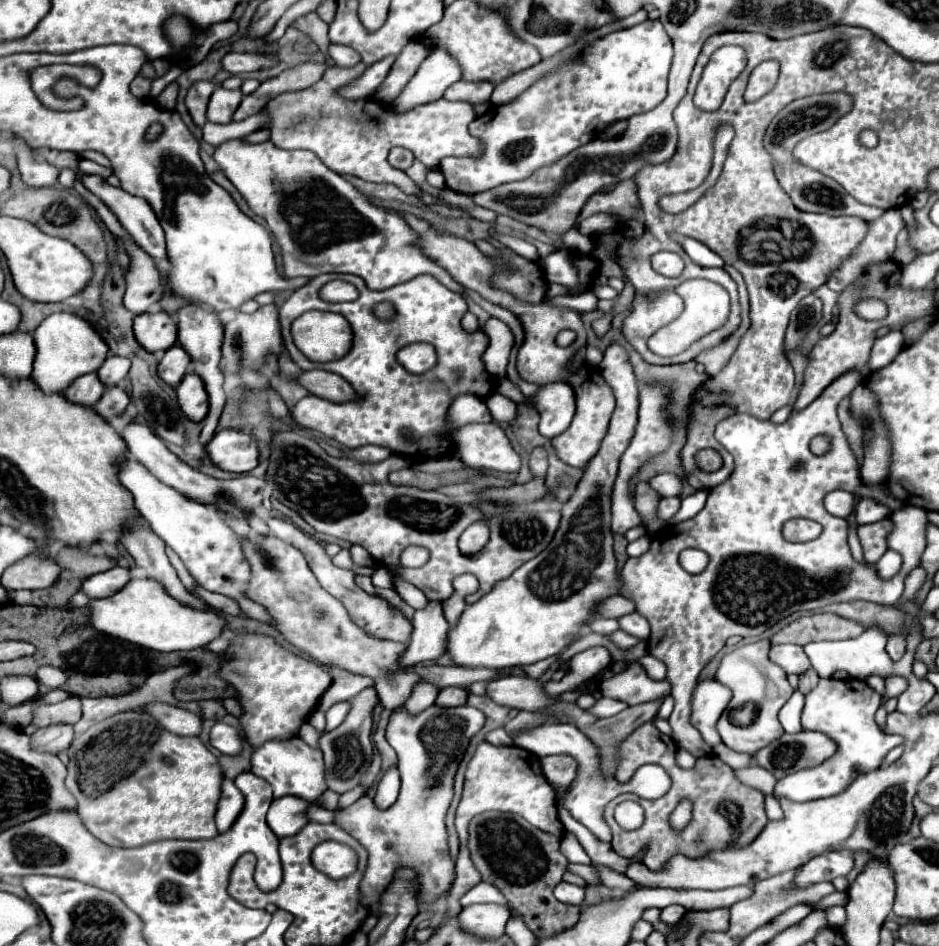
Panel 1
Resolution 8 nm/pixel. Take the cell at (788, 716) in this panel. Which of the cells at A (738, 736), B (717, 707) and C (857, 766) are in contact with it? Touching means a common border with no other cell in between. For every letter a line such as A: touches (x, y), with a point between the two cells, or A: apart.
A: touches (779, 712)
B: apart
C: touches (801, 712)

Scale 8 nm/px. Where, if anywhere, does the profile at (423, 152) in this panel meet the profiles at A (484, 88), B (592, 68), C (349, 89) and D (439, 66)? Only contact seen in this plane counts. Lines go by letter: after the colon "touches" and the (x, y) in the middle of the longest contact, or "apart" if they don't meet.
A: touches (457, 100)
B: touches (467, 157)
C: touches (347, 82)
D: touches (413, 108)

